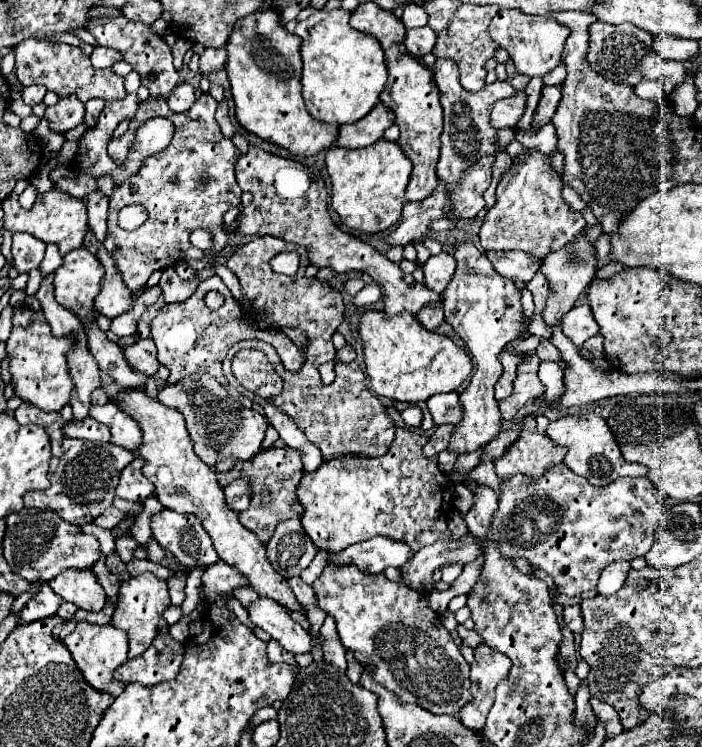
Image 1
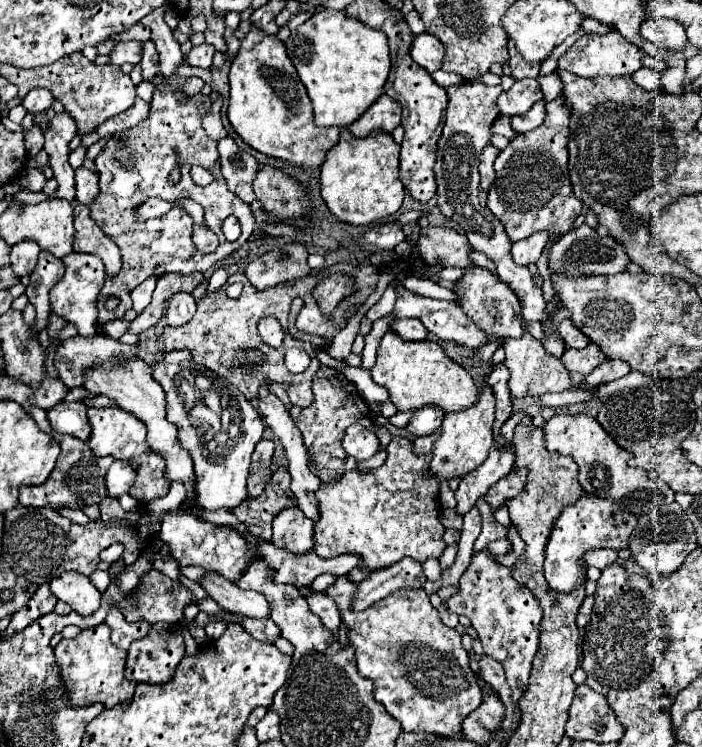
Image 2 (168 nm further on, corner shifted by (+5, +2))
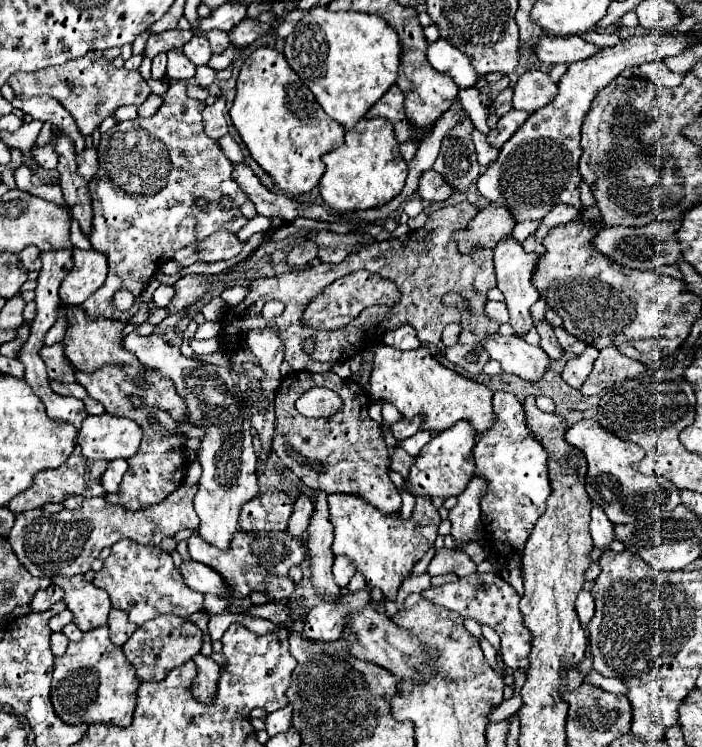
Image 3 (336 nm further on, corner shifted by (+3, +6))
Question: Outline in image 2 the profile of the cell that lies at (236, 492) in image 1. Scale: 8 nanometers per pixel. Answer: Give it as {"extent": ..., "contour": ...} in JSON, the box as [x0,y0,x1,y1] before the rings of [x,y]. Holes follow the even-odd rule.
{"extent":[249,439,275,499],"contour":[[[261,439],[253,451],[251,457],[251,471],[249,471],[249,499],[259,497],[265,485],[271,479],[271,457],[273,457],[275,445],[269,439]]]}

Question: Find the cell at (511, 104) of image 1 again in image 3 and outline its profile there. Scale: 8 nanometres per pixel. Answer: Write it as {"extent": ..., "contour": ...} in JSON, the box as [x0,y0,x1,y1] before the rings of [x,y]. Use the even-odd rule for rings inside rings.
{"extent":[513,71,557,113],"contour":[[[527,71],[515,85],[513,107],[529,113],[549,105],[557,95],[557,83],[545,71]]]}

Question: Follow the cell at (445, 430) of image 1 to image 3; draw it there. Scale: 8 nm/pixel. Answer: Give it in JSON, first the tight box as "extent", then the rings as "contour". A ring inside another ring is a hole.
{"extent":[399,431,435,455],"contour":[[[419,431],[419,433],[415,433],[415,435],[411,435],[411,437],[407,437],[407,439],[403,439],[403,441],[399,441],[399,447],[403,447],[409,455],[417,455],[419,451],[421,451],[421,447],[423,445],[427,445],[429,441],[431,441],[431,437],[433,437],[435,433],[429,433],[429,431]]]}

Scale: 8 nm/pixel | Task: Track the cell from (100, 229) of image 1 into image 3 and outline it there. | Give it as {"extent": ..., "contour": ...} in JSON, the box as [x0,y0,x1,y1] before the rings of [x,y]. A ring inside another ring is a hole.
{"extent":[77,147,97,181],"contour":[[[85,147],[81,153],[77,153],[77,167],[79,175],[89,181],[97,171],[97,151],[93,147]]]}

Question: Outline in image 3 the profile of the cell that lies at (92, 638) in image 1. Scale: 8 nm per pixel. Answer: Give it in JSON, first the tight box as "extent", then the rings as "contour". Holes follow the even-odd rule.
{"extent":[51,627,141,725],"contour":[[[97,627],[83,633],[79,643],[69,643],[63,657],[53,663],[51,703],[59,719],[65,723],[107,723],[129,725],[137,703],[137,687],[141,681],[135,675],[135,667],[127,661],[121,647],[115,647],[109,639],[109,627]]]}

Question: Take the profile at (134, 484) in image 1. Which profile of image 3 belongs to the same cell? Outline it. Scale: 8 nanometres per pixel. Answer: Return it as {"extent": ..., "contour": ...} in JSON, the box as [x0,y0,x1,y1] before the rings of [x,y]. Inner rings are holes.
{"extent":[101,459,129,493],"contour":[[[115,459],[115,461],[109,463],[107,471],[105,471],[103,477],[101,477],[101,483],[103,483],[103,487],[105,487],[107,493],[117,493],[117,491],[119,491],[119,483],[121,483],[127,467],[129,467],[129,465],[127,465],[127,461],[123,461],[123,459]]]}

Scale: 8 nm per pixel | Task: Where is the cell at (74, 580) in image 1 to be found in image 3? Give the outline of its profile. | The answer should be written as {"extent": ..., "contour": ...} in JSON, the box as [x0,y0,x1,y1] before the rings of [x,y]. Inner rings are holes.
{"extent":[53,575,111,631],"contour":[[[83,575],[55,577],[53,583],[65,591],[65,603],[73,613],[73,623],[81,631],[91,631],[107,623],[111,603],[103,589],[97,589],[91,581],[85,581]]]}

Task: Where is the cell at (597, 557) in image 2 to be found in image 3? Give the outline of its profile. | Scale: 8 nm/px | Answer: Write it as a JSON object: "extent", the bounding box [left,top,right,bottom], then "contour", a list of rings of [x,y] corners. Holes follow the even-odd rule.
{"extent":[591,505,615,549],"contour":[[[593,505],[591,509],[591,537],[593,537],[593,545],[601,549],[609,549],[609,543],[615,539],[613,523],[607,519],[605,511],[599,505]]]}

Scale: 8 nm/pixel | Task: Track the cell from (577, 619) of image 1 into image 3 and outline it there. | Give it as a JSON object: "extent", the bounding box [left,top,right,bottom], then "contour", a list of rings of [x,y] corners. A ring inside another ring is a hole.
{"extent":[577,591,595,625],"contour":[[[581,591],[577,597],[577,615],[581,619],[583,625],[587,625],[591,621],[595,613],[595,603],[593,603],[593,595],[589,591]]]}

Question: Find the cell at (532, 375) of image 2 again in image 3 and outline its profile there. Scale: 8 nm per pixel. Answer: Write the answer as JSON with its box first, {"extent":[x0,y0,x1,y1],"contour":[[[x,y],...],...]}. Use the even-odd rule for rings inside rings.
{"extent":[493,235,539,333],"contour":[[[507,235],[505,239],[501,239],[495,249],[493,249],[493,261],[495,261],[495,275],[497,275],[497,287],[503,291],[505,295],[505,303],[511,315],[511,325],[517,333],[523,333],[527,329],[533,327],[533,319],[531,319],[531,305],[539,299],[537,289],[531,285],[531,275],[537,263],[537,255],[535,253],[527,253],[523,249],[523,245]]]}

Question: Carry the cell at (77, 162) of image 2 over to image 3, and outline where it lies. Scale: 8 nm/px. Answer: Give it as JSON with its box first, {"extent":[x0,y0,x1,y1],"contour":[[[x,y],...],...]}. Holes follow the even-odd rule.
{"extent":[11,97,85,151],"contour":[[[15,97],[11,101],[13,108],[18,108],[31,115],[37,121],[49,123],[57,133],[67,135],[73,143],[77,151],[85,149],[85,137],[79,135],[79,129],[75,127],[75,121],[71,119],[71,115],[67,115],[67,111],[63,111],[63,107],[51,99],[51,97],[31,97],[31,99],[20,99]]]}

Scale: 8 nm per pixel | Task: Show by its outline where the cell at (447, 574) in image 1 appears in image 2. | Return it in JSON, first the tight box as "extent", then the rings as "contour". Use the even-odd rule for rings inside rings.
{"extent":[315,437,445,569],"contour":[[[393,437],[387,445],[387,459],[373,473],[365,471],[347,471],[337,483],[321,485],[317,489],[319,501],[319,519],[315,521],[315,553],[319,557],[335,557],[343,553],[361,555],[361,565],[369,569],[381,569],[397,563],[403,557],[413,557],[419,563],[427,559],[439,559],[445,551],[443,533],[445,527],[439,521],[439,479],[429,469],[433,453],[417,455],[413,453],[413,441],[405,437]]]}

